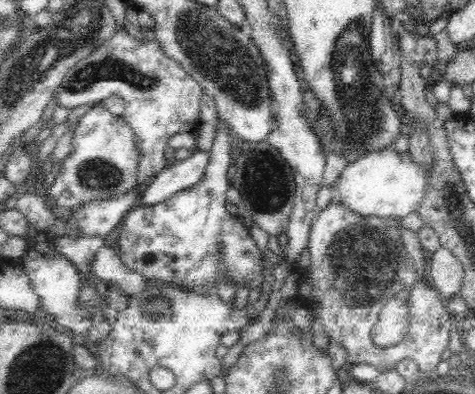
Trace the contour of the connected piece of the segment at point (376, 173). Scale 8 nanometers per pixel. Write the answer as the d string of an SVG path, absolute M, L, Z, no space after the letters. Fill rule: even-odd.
M388 147L382 151L370 151L360 157L356 163L348 165L334 189L340 193L340 203L358 213L360 217L378 217L378 219L400 219L420 209L422 199L428 189L428 171L416 165L408 153L396 153L396 147Z

